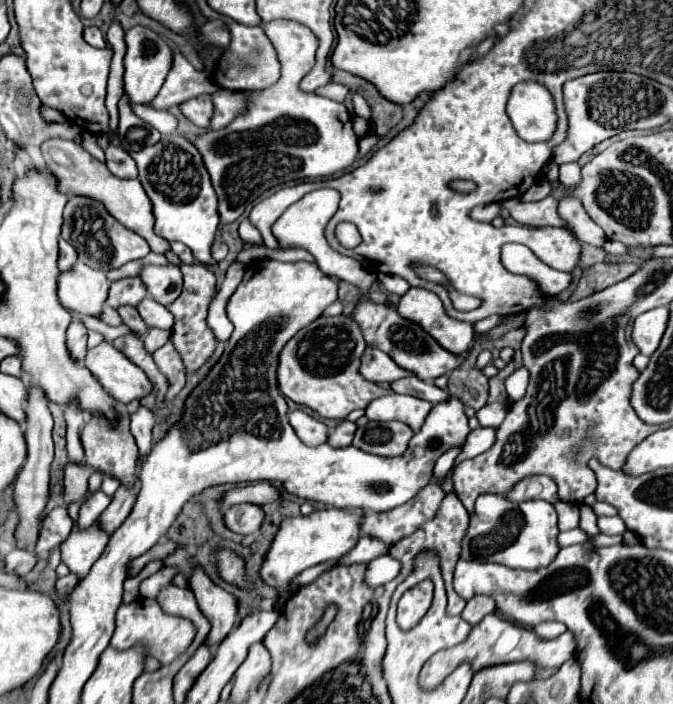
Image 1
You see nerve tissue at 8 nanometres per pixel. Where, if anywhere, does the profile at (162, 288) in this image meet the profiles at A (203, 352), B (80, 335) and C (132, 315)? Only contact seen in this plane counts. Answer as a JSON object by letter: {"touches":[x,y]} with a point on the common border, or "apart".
{"A":{"touches":[175,298]},"B":"apart","C":"apart"}

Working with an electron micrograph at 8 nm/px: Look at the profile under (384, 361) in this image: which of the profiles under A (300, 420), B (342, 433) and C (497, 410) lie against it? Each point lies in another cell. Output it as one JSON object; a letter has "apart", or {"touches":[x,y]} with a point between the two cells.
{"A":"apart","B":"apart","C":"apart"}

